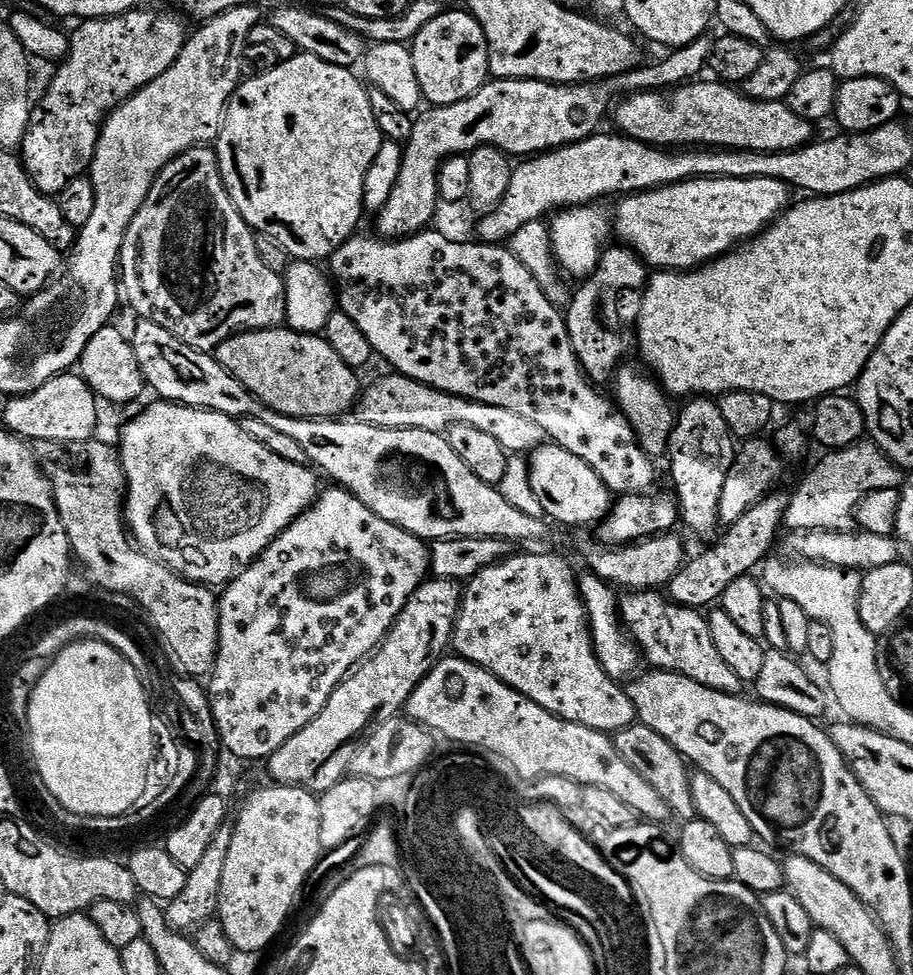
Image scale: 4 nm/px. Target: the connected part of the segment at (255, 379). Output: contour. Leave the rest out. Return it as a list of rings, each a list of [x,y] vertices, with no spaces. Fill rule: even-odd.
[[[287,326],[279,328],[264,328],[261,332],[239,332],[216,347],[216,361],[225,368],[246,390],[256,395],[264,405],[276,412],[290,414],[294,418],[310,418],[322,420],[325,418],[340,418],[344,412],[357,403],[362,392],[362,384],[356,381],[357,373],[328,345],[328,341],[320,334],[293,332]]]

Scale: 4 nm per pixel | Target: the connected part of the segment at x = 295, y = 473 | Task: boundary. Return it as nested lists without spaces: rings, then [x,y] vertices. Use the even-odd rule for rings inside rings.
[[[155,403],[125,426],[118,443],[126,485],[122,511],[127,531],[144,555],[179,572],[185,580],[205,586],[227,585],[313,504],[318,495],[317,473],[308,464],[278,458],[266,446],[254,442],[243,423],[231,416],[205,408],[187,408],[185,404]]]

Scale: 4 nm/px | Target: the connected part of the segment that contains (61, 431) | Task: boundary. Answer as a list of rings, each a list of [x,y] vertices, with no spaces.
[[[79,374],[56,376],[29,396],[13,396],[4,408],[3,427],[13,436],[28,442],[82,442],[91,440],[96,432],[96,404],[98,397]]]

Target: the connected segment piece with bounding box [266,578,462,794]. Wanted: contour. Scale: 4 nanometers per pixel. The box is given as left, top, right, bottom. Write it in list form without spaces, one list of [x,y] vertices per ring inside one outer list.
[[[425,579],[406,602],[402,614],[398,614],[388,637],[367,660],[361,660],[349,672],[326,706],[322,706],[322,714],[318,714],[314,722],[302,726],[298,734],[268,757],[266,767],[273,776],[271,779],[278,784],[295,784],[313,794],[329,792],[345,779],[362,738],[377,722],[397,715],[436,661],[449,651],[461,595],[461,585],[455,580]]]

